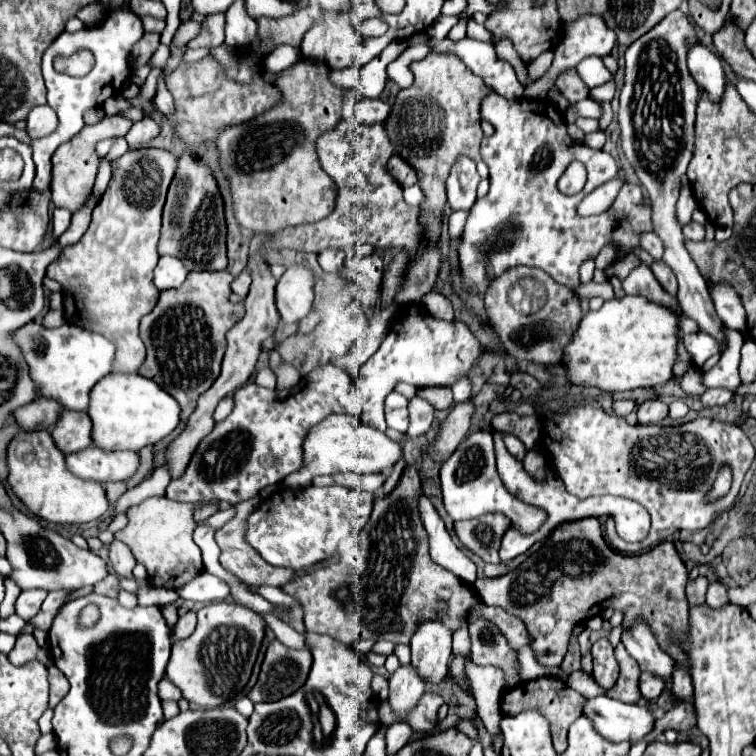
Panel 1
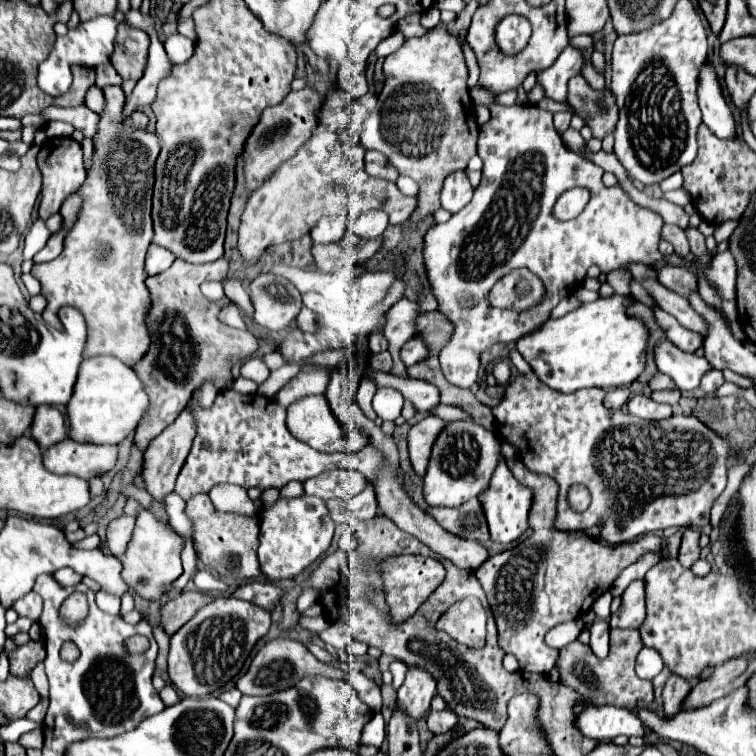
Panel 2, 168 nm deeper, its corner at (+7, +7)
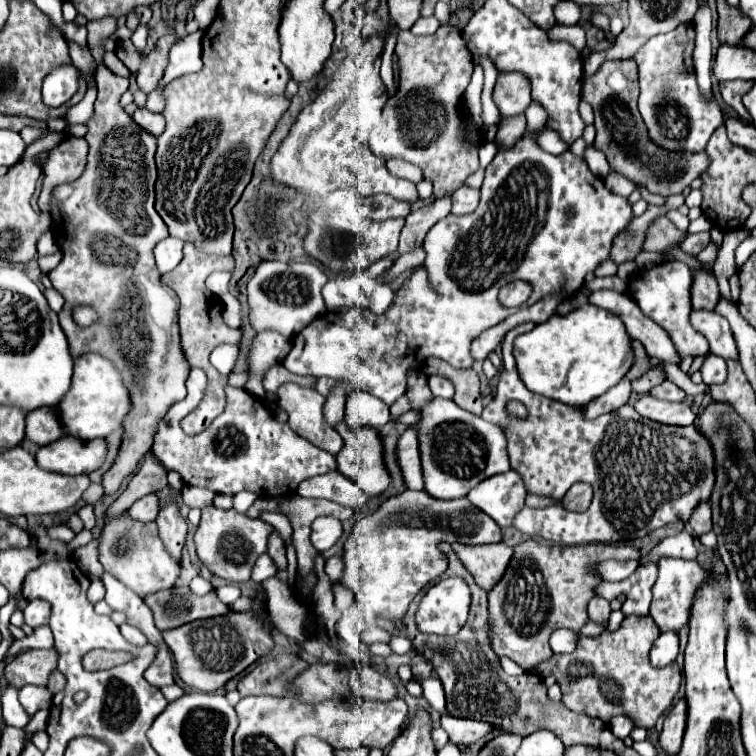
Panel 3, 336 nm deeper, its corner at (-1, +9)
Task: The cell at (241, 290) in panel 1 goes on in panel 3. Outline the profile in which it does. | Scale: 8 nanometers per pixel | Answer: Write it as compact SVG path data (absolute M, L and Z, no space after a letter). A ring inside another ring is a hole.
M264 331L258 333L254 343L252 343L252 351L248 357L248 369L250 369L250 379L246 383L246 391L250 391L256 397L266 397L266 391L262 387L262 373L266 369L270 369L276 363L282 363L284 357L290 353L290 345L292 341L284 335L278 335L276 331Z

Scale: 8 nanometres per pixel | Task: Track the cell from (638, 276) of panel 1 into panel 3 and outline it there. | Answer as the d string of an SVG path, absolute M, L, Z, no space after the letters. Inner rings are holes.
M692 309L690 321L692 321L692 327L708 339L712 353L724 359L730 359L730 357L738 359L738 351L736 351L730 325L722 315L718 315L716 311L708 311L708 309Z

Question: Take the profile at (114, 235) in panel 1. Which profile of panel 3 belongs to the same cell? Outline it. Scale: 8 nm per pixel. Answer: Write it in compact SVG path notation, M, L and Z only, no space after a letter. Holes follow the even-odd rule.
M104 17L100 21L88 21L88 47L98 61L98 99L94 103L94 117L88 121L88 133L86 141L90 145L88 153L88 167L84 175L78 181L72 181L70 185L60 185L52 195L52 233L62 247L62 261L48 273L48 279L52 281L54 289L62 293L64 307L58 313L60 325L70 341L70 349L74 357L80 357L84 353L100 353L116 363L116 367L124 375L124 383L130 389L132 397L132 411L124 419L124 437L120 455L110 471L104 473L102 485L106 493L114 493L122 479L128 477L140 459L152 449L152 437L158 429L158 421L164 417L164 413L180 399L186 397L186 379L188 379L188 363L184 359L184 353L180 349L180 337L178 337L178 297L160 281L160 273L154 265L152 249L156 243L168 237L168 227L162 221L162 217L154 209L154 183L156 183L156 137L152 137L148 131L140 129L132 117L122 109L120 97L128 89L128 79L114 75L108 71L102 63L102 49L100 41L116 31L116 17ZM76 305L90 305L98 311L98 323L92 327L80 329L72 321L72 309Z

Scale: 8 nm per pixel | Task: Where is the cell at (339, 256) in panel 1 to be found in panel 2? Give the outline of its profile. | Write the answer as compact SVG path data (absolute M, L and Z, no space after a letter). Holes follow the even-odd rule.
M332 215L332 217L322 217L318 219L316 227L312 227L310 235L314 243L334 243L340 241L346 231L346 221L344 217Z

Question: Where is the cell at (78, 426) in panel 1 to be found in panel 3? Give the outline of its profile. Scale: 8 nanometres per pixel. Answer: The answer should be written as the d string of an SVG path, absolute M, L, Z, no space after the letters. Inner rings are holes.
M36 409L26 415L26 437L36 445L48 445L64 437L64 427L54 409Z

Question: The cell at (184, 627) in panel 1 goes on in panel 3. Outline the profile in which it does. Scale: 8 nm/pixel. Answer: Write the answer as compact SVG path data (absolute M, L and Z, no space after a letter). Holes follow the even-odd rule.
M172 587L148 595L144 601L152 609L156 627L160 631L168 631L196 619L230 613L230 609L218 599L216 589L204 597L198 597L188 587Z

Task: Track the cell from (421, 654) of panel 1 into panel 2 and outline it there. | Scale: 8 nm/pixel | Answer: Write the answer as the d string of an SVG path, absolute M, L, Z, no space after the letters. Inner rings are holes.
M410 667L404 685L398 689L398 707L414 721L420 721L428 709L430 699L436 693L436 679L424 673L424 669Z

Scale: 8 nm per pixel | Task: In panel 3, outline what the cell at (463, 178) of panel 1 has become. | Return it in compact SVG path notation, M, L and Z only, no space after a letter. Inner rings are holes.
M460 185L460 189L456 189L452 193L452 213L454 215L472 213L478 207L478 199L480 199L478 189L472 189L468 185Z

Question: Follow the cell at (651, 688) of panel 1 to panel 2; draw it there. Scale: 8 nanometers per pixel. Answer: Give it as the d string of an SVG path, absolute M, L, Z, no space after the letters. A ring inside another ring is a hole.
M644 647L636 659L636 675L642 677L642 679L648 679L652 681L660 671L662 671L664 663L662 663L662 657L656 649L650 649L650 647Z

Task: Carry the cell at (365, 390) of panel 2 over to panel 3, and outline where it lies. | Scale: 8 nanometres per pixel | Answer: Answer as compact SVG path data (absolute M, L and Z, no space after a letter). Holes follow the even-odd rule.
M354 391L346 401L346 421L350 427L382 427L390 421L388 405L370 393Z

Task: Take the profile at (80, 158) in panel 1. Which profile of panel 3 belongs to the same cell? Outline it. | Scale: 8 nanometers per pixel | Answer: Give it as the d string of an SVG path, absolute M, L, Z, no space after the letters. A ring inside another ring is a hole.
M66 135L62 143L58 143L54 149L48 151L48 157L42 163L44 183L42 183L42 193L38 197L40 211L50 213L52 191L62 183L76 181L86 169L86 157L88 157L86 139L72 135Z

